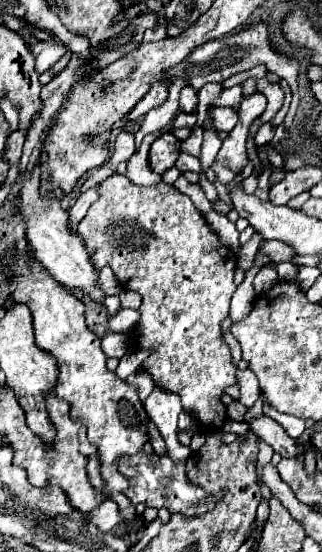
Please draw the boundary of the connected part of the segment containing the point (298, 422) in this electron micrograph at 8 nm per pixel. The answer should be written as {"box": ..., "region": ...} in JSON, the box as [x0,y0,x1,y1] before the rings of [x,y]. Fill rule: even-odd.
{"box":[262,395,306,439],"region":[[[262,395],[262,405],[264,405],[264,415],[270,415],[274,421],[278,421],[292,439],[298,439],[304,433],[304,429],[306,429],[306,421],[304,419],[298,419],[298,417],[292,417],[292,415],[282,415],[280,411],[276,411],[268,403],[266,395]]]}

